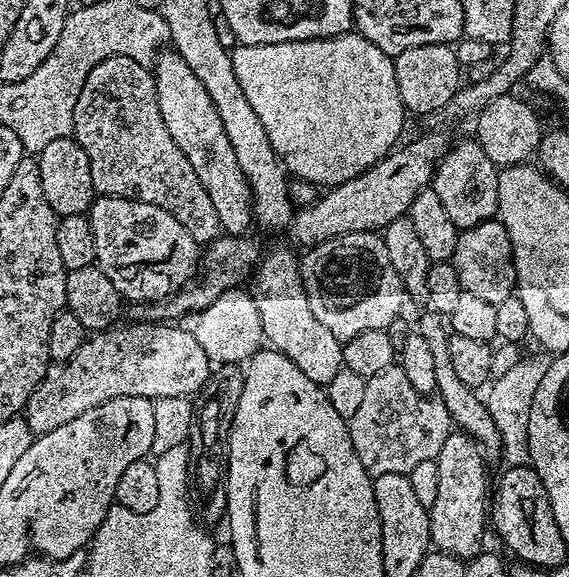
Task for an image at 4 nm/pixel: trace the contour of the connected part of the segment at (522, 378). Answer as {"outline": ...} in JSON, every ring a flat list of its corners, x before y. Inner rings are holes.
{"outline":[[543,349,534,350,535,353,529,355,522,354,516,361,515,365,511,365,506,373,496,376,492,383,488,386,485,395,485,400,488,405,488,411,491,413,492,420,495,421,495,427,499,429,501,439,501,457,504,457,505,463,508,466,526,466,530,464,530,450,527,444,527,426,528,414,531,413,532,398,535,397,535,392,539,389,539,384,543,381,544,374,551,367,553,355]]}

